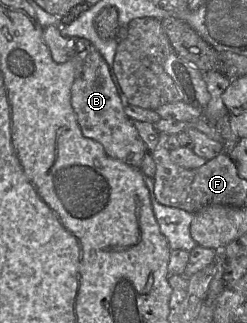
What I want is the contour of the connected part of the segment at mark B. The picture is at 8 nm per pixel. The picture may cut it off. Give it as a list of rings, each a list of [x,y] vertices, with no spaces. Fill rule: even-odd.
[[[56,25],[43,29],[43,39],[56,63],[65,63],[74,56],[79,56],[83,61],[82,75],[71,86],[71,104],[82,134],[99,142],[110,157],[140,169],[146,154],[146,145],[133,121],[124,112],[124,106],[103,56],[89,40],[81,37],[65,37]]]

